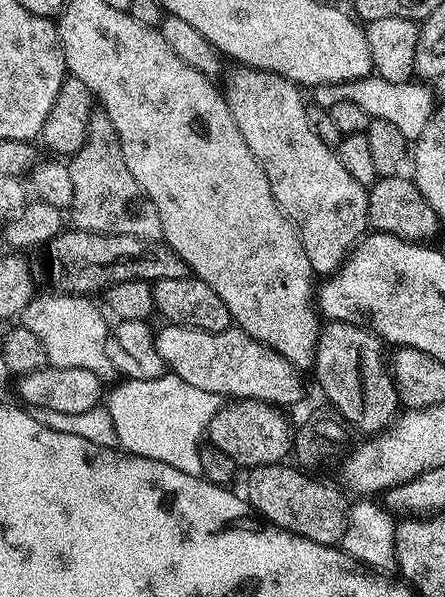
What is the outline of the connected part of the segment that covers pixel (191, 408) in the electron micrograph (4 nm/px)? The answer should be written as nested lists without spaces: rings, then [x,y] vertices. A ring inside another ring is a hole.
[[[164,372],[157,379],[120,380],[115,390],[105,397],[105,408],[116,428],[116,439],[126,452],[145,459],[157,459],[194,477],[201,474],[201,446],[213,415],[223,408],[225,399],[213,391],[201,391],[185,383],[174,373]]]

